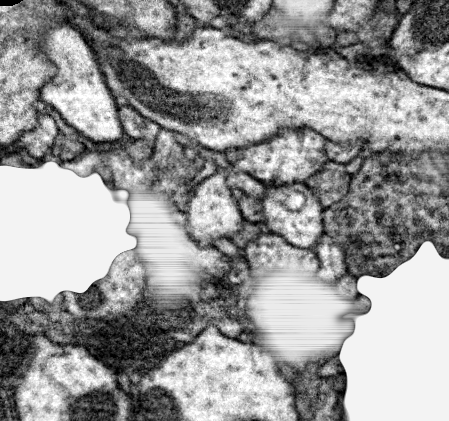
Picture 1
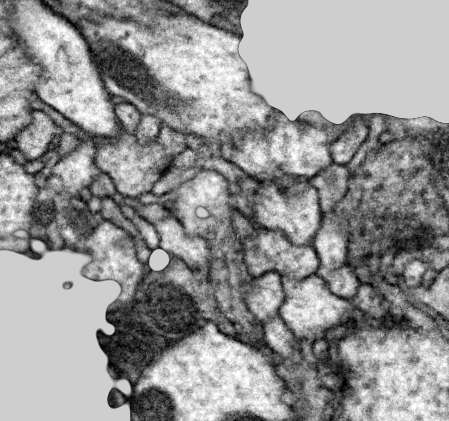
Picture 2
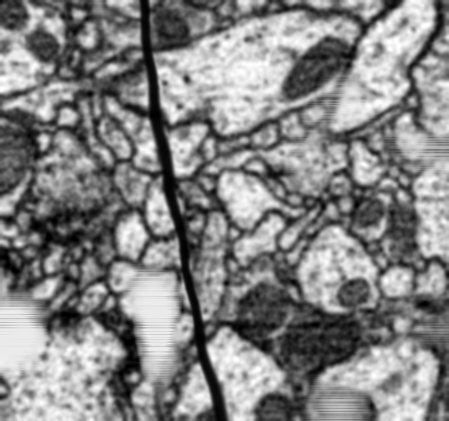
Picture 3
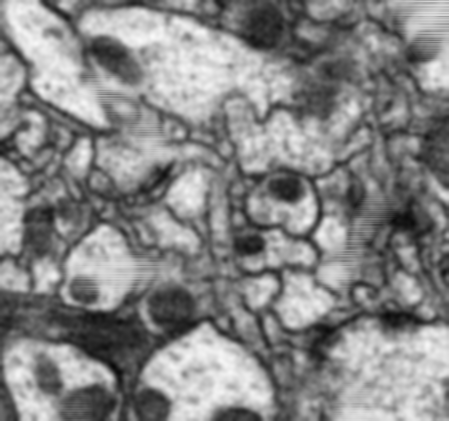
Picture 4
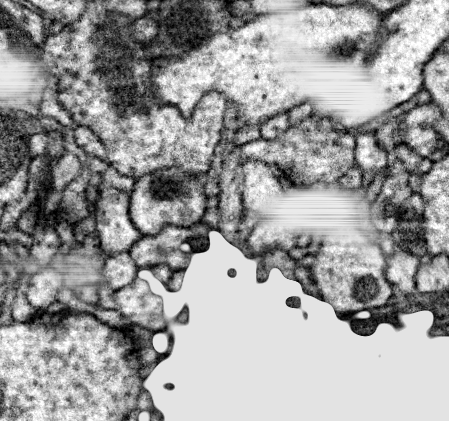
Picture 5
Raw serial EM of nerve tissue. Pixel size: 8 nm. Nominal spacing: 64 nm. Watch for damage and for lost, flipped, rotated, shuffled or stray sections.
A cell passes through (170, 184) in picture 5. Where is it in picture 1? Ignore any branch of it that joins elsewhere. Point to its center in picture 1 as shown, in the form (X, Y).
(293, 212)

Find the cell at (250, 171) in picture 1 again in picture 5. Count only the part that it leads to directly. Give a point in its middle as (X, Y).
(104, 78)

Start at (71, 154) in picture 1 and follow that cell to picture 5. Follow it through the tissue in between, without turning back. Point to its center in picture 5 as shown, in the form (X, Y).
(387, 134)

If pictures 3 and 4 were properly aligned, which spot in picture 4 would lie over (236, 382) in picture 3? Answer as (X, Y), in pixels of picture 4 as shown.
(193, 378)

